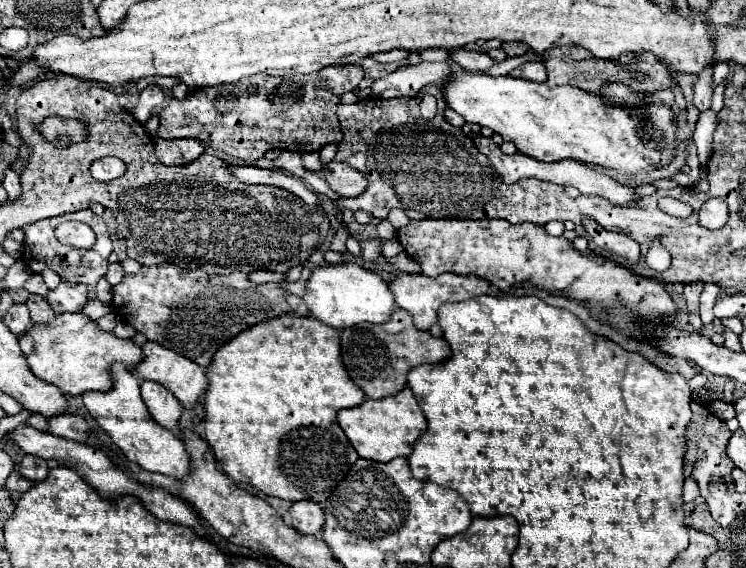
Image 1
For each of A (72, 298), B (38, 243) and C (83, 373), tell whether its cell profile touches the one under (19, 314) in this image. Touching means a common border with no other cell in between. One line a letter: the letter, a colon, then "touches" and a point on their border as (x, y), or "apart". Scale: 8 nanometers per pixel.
A: apart
B: apart
C: touches (26, 331)

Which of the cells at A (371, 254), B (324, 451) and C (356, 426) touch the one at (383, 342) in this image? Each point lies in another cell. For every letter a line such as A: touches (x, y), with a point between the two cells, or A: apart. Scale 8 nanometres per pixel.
A: apart
B: touches (346, 369)
C: touches (385, 396)

